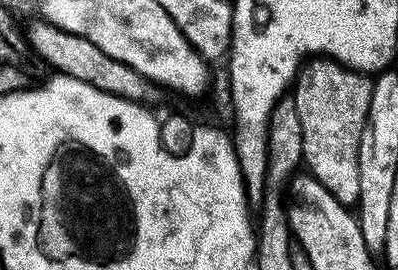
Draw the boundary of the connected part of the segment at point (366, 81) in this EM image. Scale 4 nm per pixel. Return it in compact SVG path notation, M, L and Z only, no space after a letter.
M315 56L301 64L292 87L292 97L296 101L296 113L299 114L300 125L303 126L303 164L322 185L341 204L350 207L359 199L358 149L360 137L364 131L368 107L373 91L373 78L363 72L353 71L333 59Z

